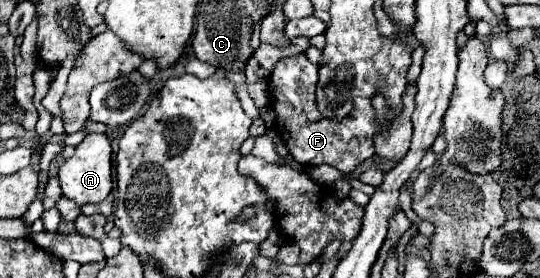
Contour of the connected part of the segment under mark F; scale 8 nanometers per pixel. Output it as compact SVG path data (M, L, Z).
M305 53L283 57L281 63L275 65L269 87L273 109L277 113L275 127L279 129L281 139L285 141L287 149L301 165L331 165L339 169L343 175L353 173L365 159L373 157L373 135L377 131L375 111L371 107L371 99L355 99L355 109L343 119L333 121L321 117L315 105L315 85L319 81L317 65L313 65Z

